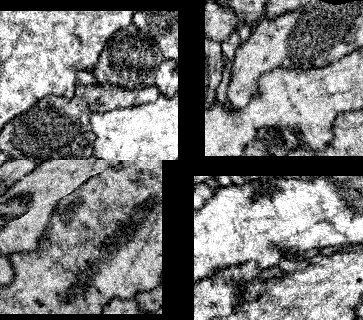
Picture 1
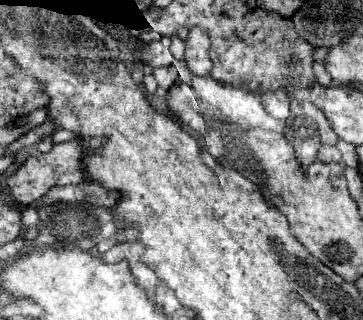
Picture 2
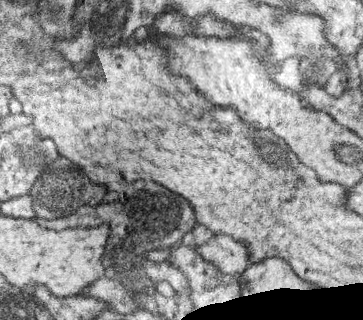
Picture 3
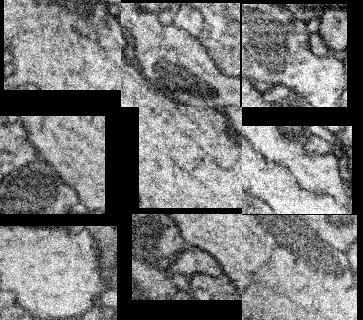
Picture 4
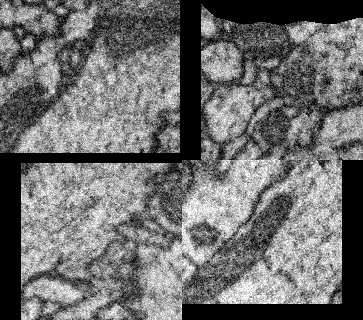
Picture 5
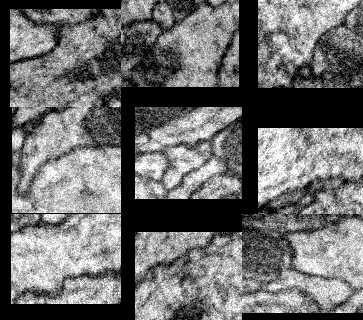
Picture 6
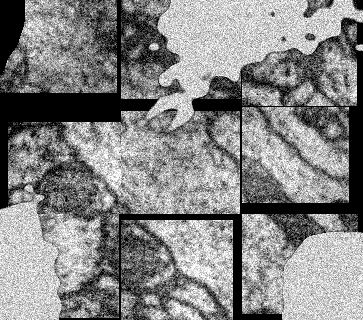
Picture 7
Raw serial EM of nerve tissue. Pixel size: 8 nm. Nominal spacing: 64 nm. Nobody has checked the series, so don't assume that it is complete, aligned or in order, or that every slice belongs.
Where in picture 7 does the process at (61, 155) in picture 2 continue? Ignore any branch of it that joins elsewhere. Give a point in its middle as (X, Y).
(30, 153)

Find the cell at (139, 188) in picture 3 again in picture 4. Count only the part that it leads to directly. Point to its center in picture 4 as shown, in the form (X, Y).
(144, 231)

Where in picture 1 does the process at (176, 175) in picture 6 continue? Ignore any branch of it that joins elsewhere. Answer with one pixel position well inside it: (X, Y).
(149, 302)

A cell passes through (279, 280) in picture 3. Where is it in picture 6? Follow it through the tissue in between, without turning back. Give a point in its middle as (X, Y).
(141, 193)

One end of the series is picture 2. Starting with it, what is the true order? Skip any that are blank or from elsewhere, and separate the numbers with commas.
2, 5, 4, 7, 3, 1, 6

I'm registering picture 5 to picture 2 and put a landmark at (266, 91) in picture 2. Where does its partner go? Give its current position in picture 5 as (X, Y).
(324, 108)

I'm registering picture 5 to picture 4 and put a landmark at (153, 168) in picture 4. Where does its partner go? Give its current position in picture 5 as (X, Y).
(102, 204)

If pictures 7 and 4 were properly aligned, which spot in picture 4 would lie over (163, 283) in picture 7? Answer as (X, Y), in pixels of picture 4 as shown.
(173, 255)

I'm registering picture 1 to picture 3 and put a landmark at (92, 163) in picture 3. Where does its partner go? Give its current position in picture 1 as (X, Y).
(92, 33)

